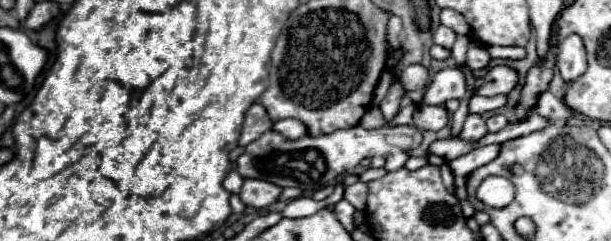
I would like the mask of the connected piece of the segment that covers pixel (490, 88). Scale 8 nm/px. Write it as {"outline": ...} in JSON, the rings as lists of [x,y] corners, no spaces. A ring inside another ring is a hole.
{"outline":[[[507,63],[495,65],[487,69],[483,87],[477,91],[477,95],[485,95],[485,97],[493,97],[493,95],[507,95],[511,93],[519,83],[519,73],[517,69],[513,69]]]}

